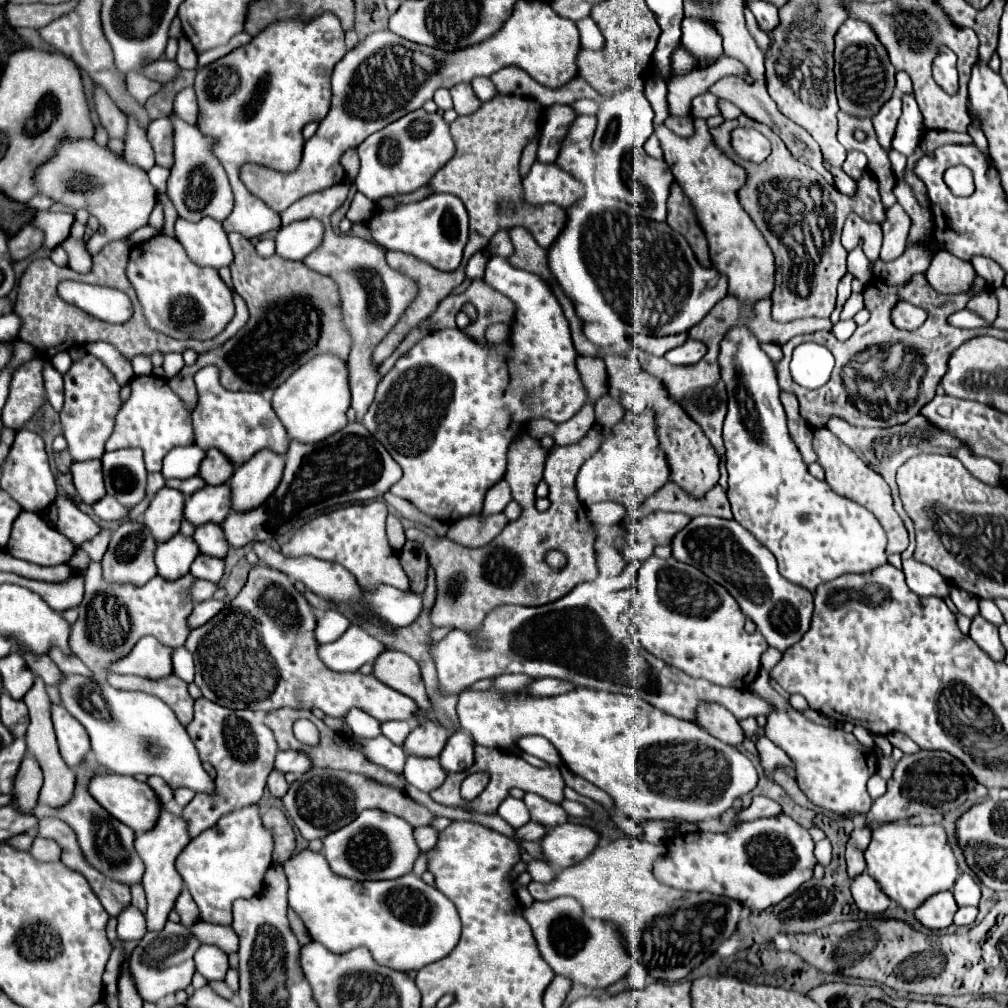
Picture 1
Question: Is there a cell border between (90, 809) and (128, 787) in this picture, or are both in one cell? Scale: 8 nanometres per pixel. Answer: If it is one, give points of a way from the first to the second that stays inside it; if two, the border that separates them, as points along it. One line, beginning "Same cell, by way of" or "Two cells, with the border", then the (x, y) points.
Two cells, with the border (110, 772), (108, 775), (92, 778), (88, 790), (116, 820), (129, 826), (136, 834)

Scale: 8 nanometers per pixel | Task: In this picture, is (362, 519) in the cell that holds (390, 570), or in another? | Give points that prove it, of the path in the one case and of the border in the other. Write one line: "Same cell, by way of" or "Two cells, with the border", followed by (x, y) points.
Same cell, by way of (373, 545)

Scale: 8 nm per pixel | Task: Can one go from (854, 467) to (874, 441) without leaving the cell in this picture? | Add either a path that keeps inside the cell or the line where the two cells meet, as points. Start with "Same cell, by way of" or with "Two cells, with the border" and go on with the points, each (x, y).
Two cells, with the border (826, 427), (842, 444), (852, 449), (858, 458), (861, 458), (888, 483), (888, 486), (891, 488), (894, 508), (903, 520), (906, 528)

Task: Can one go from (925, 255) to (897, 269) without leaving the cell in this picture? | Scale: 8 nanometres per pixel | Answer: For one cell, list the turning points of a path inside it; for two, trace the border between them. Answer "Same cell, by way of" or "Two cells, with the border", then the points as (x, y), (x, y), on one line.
Same cell, by way of (909, 269)

